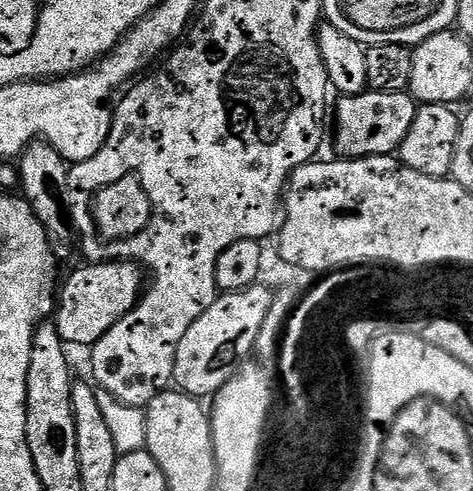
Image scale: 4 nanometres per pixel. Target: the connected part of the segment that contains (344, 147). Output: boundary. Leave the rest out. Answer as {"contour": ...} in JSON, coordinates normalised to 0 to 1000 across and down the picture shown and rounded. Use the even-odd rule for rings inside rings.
{"contour":[[[782,183],[765,187],[759,196],[729,196],[715,206],[719,212],[704,220],[704,244],[708,236],[708,301],[719,320],[740,322],[746,326],[761,326],[765,318],[825,318],[841,312],[848,289],[856,289],[856,273],[865,273],[865,257],[873,257],[873,240],[877,238],[877,224],[882,206],[867,185],[858,187],[786,187]]]}

